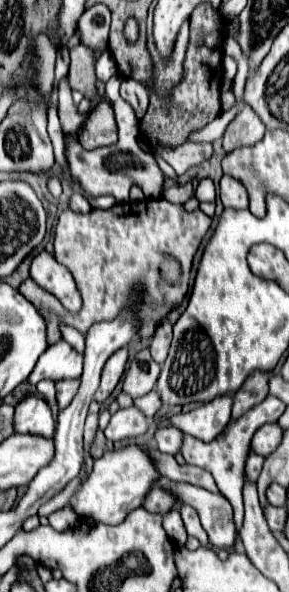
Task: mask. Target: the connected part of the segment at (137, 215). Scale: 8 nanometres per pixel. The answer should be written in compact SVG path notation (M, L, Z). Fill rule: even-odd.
M166 199L116 203L108 211L92 209L88 215L64 209L54 229L54 256L70 269L80 289L84 301L80 313L72 315L66 311L60 299L34 285L30 279L20 285L20 293L40 309L42 317L46 317L48 343L56 343L62 339L58 329L60 321L86 333L96 321L116 319L126 309L134 287L142 285L142 339L152 339L162 319L166 319L166 315L182 303L182 297L186 297L192 259L210 225L212 219L200 209L186 211L184 205L174 205ZM170 251L184 251L184 283L180 285L168 285L158 273L162 257Z

